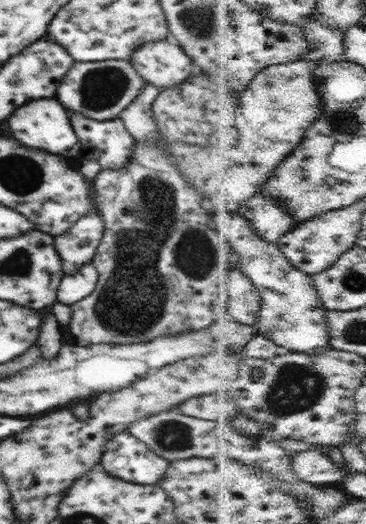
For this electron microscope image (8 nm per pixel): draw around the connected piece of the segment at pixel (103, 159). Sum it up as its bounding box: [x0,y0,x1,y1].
[69,112,135,170]

